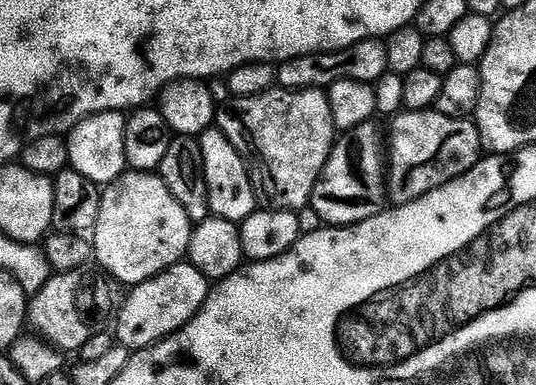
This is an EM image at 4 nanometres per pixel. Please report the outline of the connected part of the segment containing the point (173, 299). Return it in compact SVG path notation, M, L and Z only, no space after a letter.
M188 261L172 265L156 277L129 288L130 296L123 303L121 300L117 308L113 334L117 342L132 353L152 347L162 339L175 335L181 327L186 327L188 321L192 321L192 317L204 305L211 290L211 280L206 279L204 273L200 273L200 269L196 269Z

